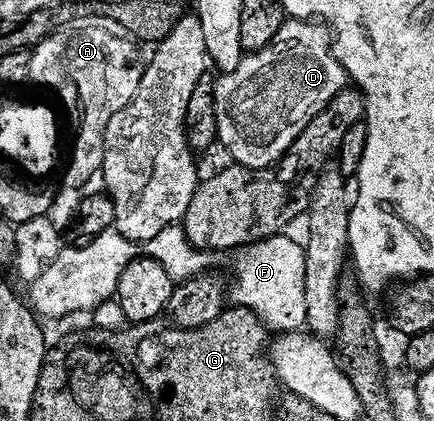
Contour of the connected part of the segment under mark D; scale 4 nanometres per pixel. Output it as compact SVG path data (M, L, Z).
M287 19L268 45L246 54L231 73L215 77L217 141L227 148L234 164L273 166L309 121L348 84L348 75L331 49L332 40L330 28L318 20Z

